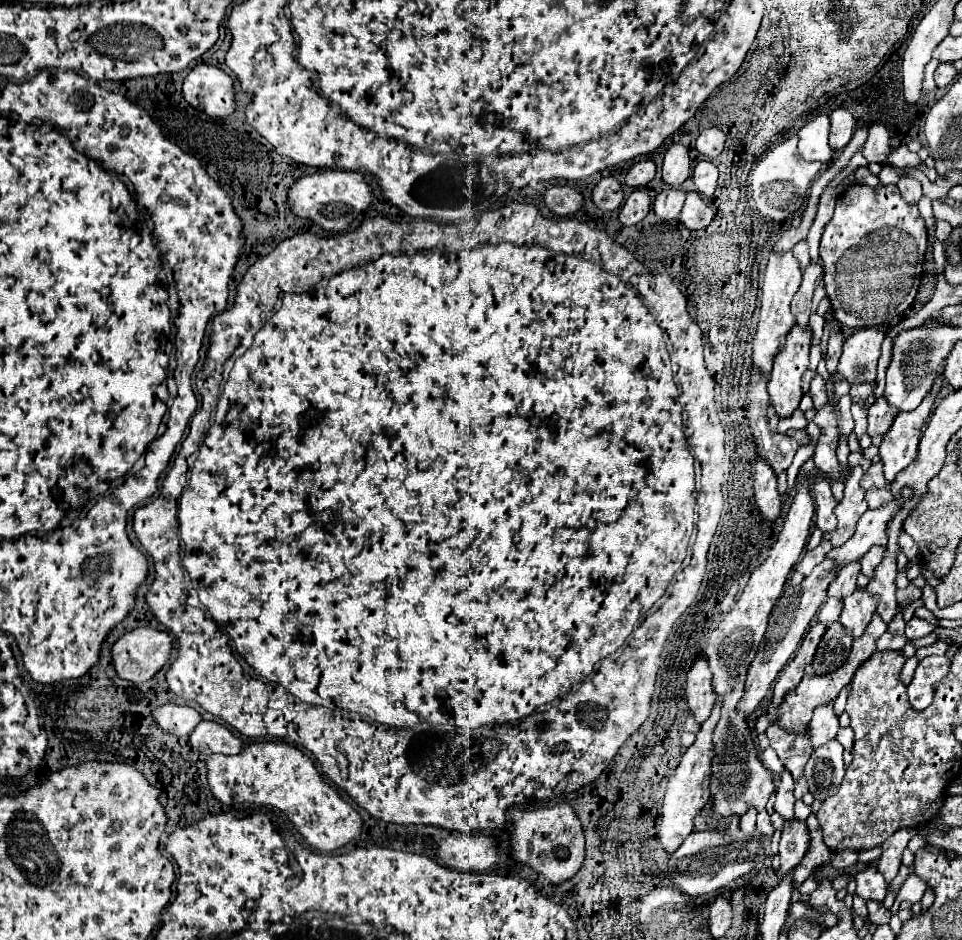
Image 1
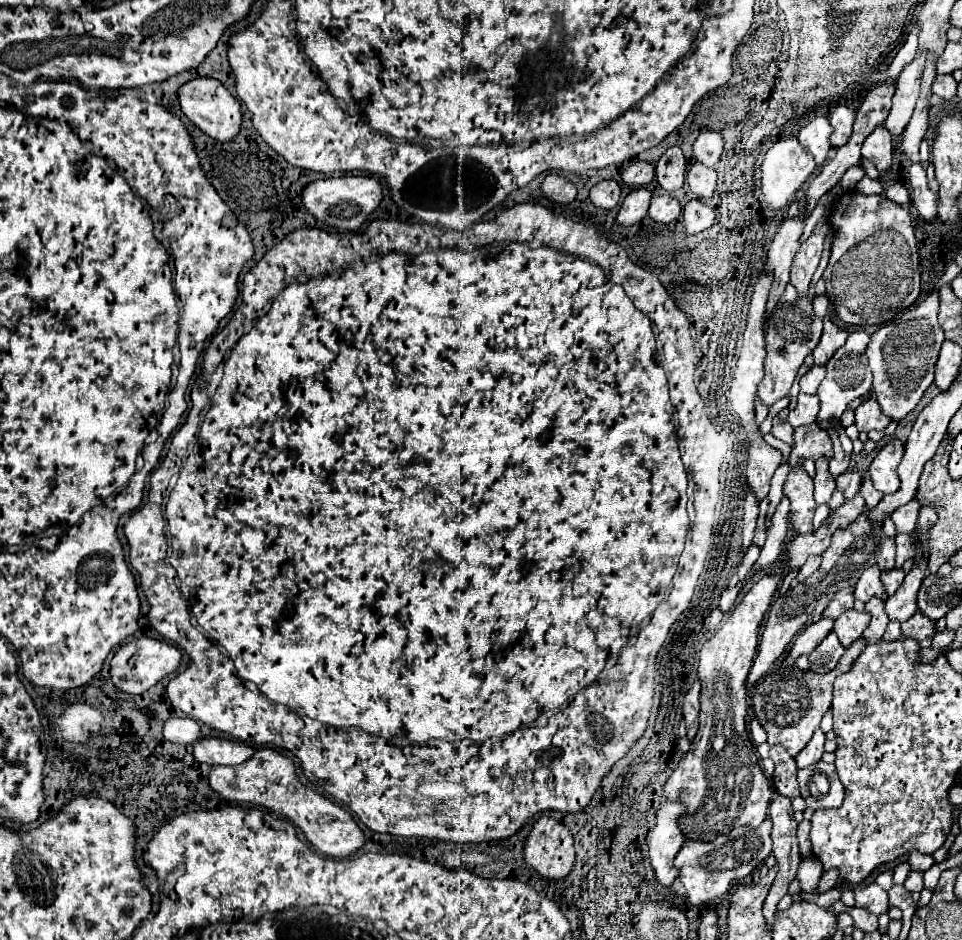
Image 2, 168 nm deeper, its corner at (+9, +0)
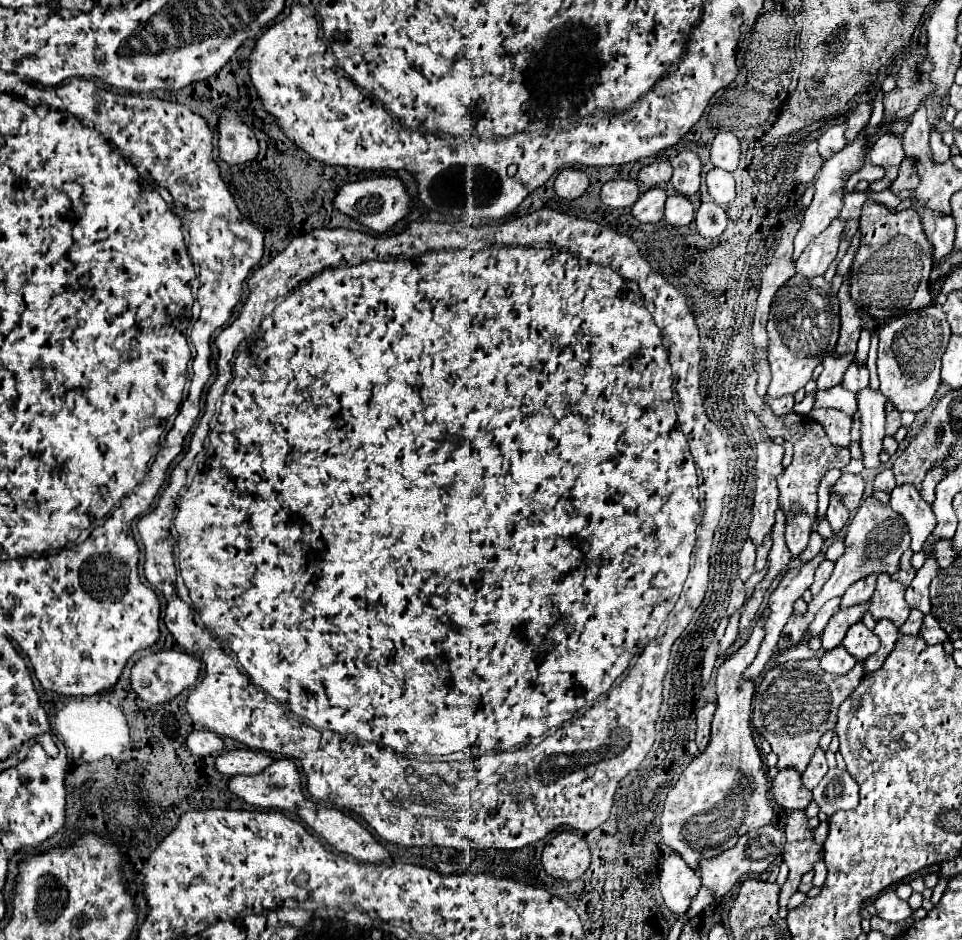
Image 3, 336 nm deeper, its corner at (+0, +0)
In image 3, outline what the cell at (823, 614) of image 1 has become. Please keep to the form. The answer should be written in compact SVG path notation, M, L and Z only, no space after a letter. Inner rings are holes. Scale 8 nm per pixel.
M871 575L871 577L861 579L859 583L853 583L845 591L845 595L841 597L841 609L847 609L847 607L853 607L853 605L865 603L871 597L871 591L875 591L875 579L877 579L877 575Z

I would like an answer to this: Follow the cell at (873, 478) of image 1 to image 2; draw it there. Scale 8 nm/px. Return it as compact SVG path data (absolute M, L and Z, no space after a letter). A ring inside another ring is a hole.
M846 471L840 477L836 477L836 487L844 493L846 499L852 499L862 483L862 473L860 471Z

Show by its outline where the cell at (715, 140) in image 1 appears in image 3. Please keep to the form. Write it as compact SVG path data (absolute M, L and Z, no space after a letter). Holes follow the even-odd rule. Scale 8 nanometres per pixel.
M719 133L711 145L711 163L715 167L735 171L739 163L739 141L733 133Z

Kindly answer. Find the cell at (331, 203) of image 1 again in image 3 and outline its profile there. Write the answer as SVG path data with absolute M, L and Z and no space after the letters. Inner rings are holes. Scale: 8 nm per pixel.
M371 177L371 179L347 183L337 191L337 195L333 199L335 199L333 201L335 207L341 213L345 213L353 221L357 221L377 233L389 231L399 219L403 219L409 213L409 197L407 197L403 183L397 177Z

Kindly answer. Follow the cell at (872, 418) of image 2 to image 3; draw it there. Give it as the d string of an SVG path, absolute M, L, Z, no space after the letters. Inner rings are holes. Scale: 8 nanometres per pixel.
M887 403L887 405L885 405L885 413L887 413L885 431L887 431L887 435L895 435L895 433L897 433L897 429L901 427L901 415L899 415L899 411L897 411L891 403Z

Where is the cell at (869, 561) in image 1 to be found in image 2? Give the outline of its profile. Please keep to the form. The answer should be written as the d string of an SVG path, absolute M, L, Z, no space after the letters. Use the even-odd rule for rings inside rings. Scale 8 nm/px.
M868 567L856 583L856 599L860 599L862 603L868 603L872 597L880 597L882 601L888 599L886 589L880 581L878 567Z

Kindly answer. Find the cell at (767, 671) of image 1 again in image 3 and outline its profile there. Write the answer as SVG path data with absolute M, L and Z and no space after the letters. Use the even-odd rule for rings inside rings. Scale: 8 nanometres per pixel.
M867 497L859 511L855 513L855 517L849 521L847 525L847 533L845 533L845 553L835 561L835 569L831 579L823 585L821 593L813 597L813 601L807 605L807 611L803 615L791 615L781 639L779 639L779 649L789 649L801 643L801 639L807 635L807 629L815 617L815 613L821 609L821 605L825 601L829 601L831 597L843 595L855 581L869 577L873 573L883 573L887 571L889 575L899 571L899 559L903 555L903 551L909 547L909 531L907 525L903 521L903 517L899 513L893 513L891 507L883 507L879 503L877 497Z

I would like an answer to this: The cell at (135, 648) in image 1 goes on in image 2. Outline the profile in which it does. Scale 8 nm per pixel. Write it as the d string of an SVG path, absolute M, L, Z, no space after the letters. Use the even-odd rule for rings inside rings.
M142 637L142 639L120 645L120 649L116 651L116 655L112 657L112 663L110 663L110 677L112 677L114 685L118 689L122 689L124 693L140 695L140 693L146 693L156 683L160 683L166 675L174 673L180 667L180 661L182 661L182 653L174 645L170 645L166 641Z

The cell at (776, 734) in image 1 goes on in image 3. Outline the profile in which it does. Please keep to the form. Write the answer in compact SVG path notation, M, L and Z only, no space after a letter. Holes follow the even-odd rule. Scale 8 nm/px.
M785 767L777 773L771 785L771 799L785 811L805 809L811 803L811 791L803 785L795 767Z

